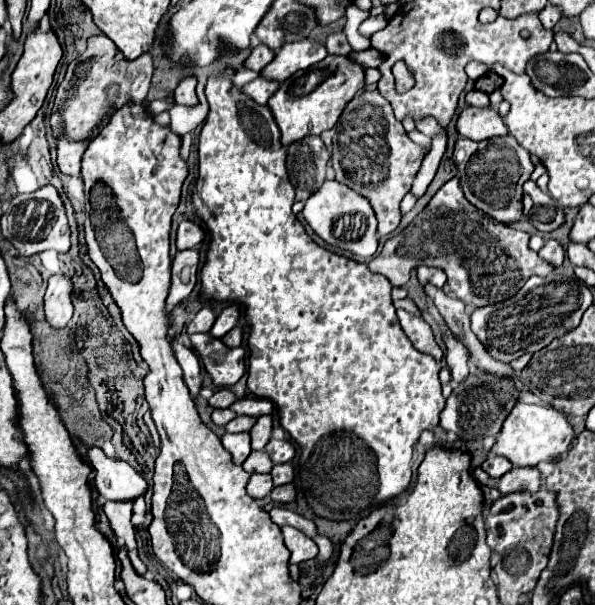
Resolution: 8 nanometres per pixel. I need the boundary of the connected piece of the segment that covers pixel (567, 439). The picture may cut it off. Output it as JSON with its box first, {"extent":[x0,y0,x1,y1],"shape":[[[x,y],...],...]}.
{"extent":[494,403,576,467],"shape":[[[518,403],[502,425],[502,433],[494,443],[496,455],[508,457],[514,467],[534,467],[540,461],[554,461],[566,453],[576,439],[576,433],[568,421],[568,415],[550,405],[528,405]]]}

